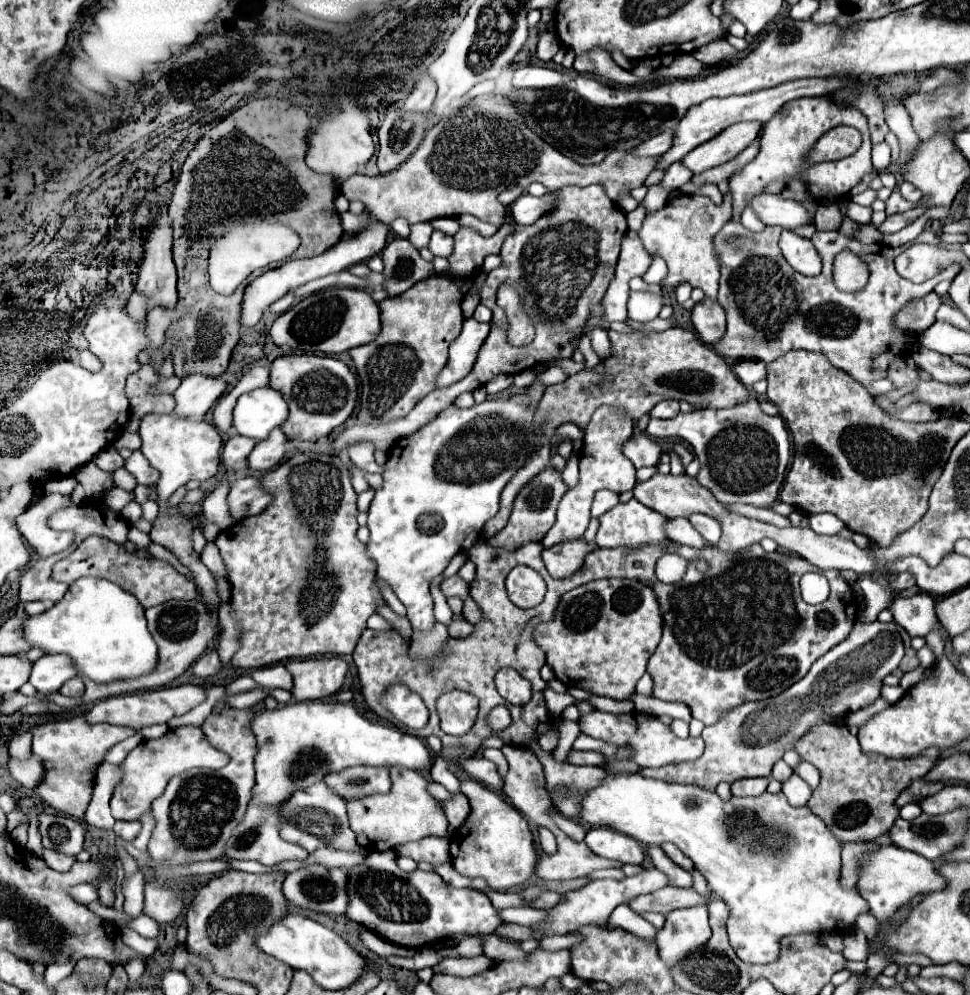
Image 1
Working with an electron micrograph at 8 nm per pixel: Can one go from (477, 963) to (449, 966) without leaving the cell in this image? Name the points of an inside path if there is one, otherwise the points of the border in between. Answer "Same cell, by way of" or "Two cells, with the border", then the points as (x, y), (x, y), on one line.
Same cell, by way of (463, 966)

